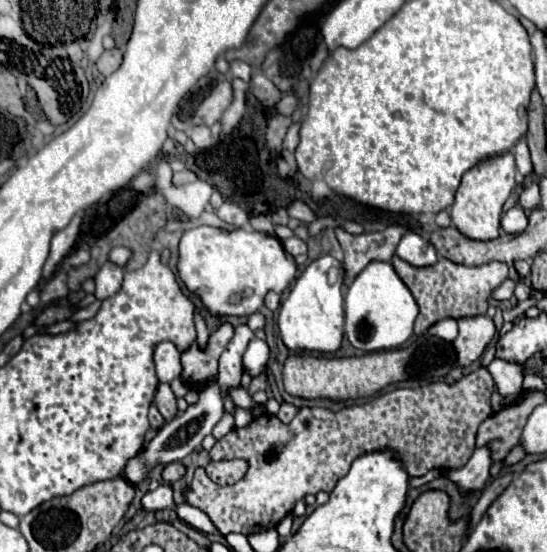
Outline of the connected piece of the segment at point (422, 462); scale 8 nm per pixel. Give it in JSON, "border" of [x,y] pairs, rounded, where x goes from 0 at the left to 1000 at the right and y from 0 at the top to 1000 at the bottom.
{"border":[[[879,663],[868,674],[854,678],[846,688],[839,688],[835,696],[795,692],[762,707],[726,703],[718,710],[686,721],[675,732],[631,739],[620,746],[601,746],[590,739],[550,739],[543,754],[532,761],[532,768],[517,768],[506,754],[495,750],[470,754],[448,775],[426,775],[415,790],[397,797],[397,804],[382,819],[389,833],[422,833],[422,830],[452,833],[455,841],[452,859],[426,880],[400,880],[375,859],[375,851],[367,851],[367,866],[353,870],[346,913],[371,924],[404,971],[415,971],[422,964],[455,971],[463,964],[503,957],[517,942],[517,935],[536,924],[539,909],[550,906],[554,899],[580,895],[587,888],[605,891],[612,877],[638,855],[642,837],[653,826],[675,819],[693,819],[704,812],[718,815],[726,826],[733,826],[726,833],[737,841],[748,862],[773,862],[792,848],[803,851],[846,848],[868,815],[865,790],[872,783],[872,772],[898,746],[894,725],[898,725],[901,696],[905,692],[894,670]]]}

